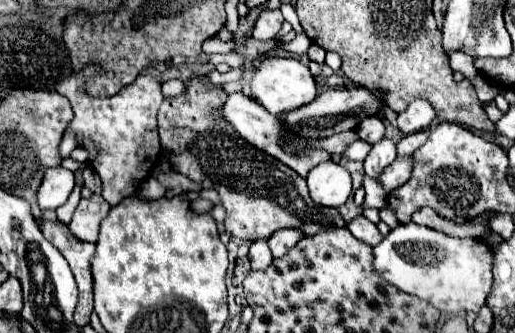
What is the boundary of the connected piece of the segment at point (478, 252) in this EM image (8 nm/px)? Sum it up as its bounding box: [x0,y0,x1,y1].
[374,222,492,312]

